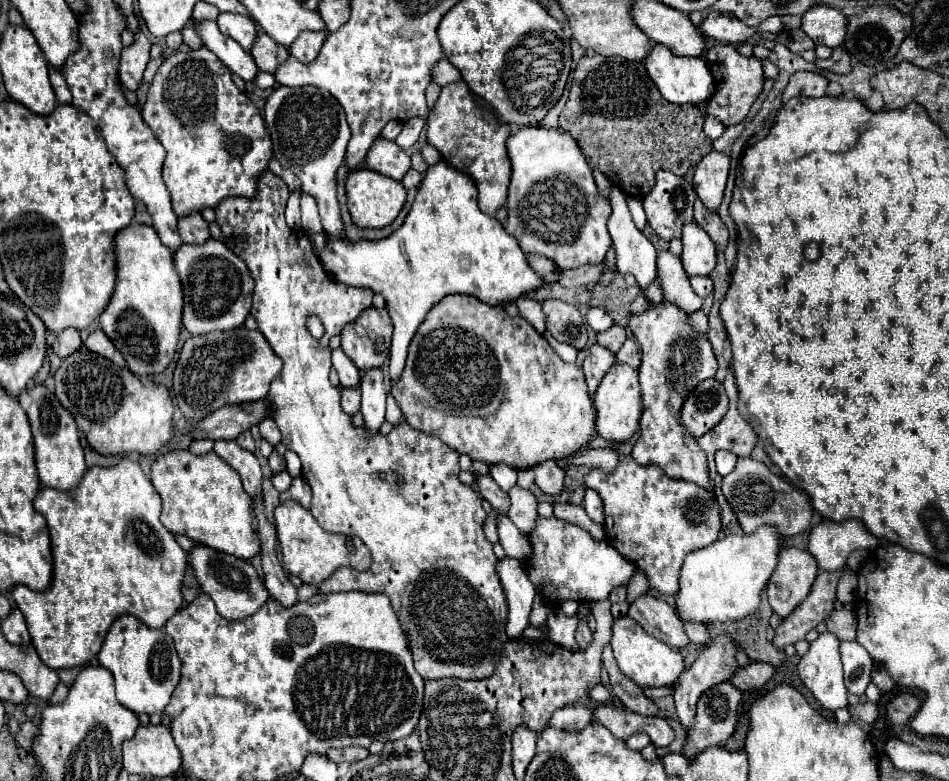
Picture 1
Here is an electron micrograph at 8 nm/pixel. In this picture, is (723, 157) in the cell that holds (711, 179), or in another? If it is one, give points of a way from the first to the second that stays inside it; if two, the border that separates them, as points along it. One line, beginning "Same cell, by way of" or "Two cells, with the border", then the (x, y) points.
Same cell, by way of (711, 166)

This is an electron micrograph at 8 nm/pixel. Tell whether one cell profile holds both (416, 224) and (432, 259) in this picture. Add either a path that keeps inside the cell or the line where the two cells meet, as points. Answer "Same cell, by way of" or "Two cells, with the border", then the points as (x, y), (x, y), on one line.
Same cell, by way of (423, 255)

